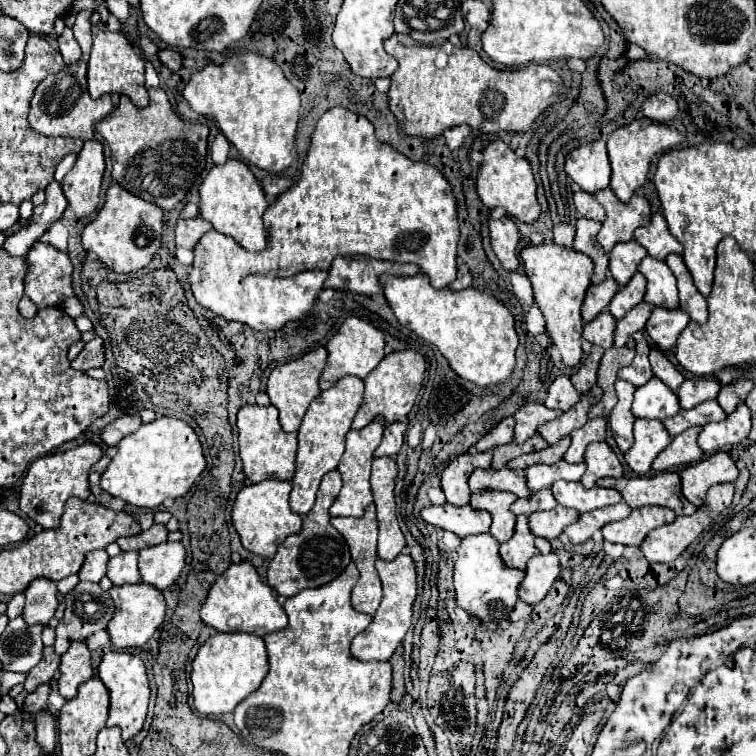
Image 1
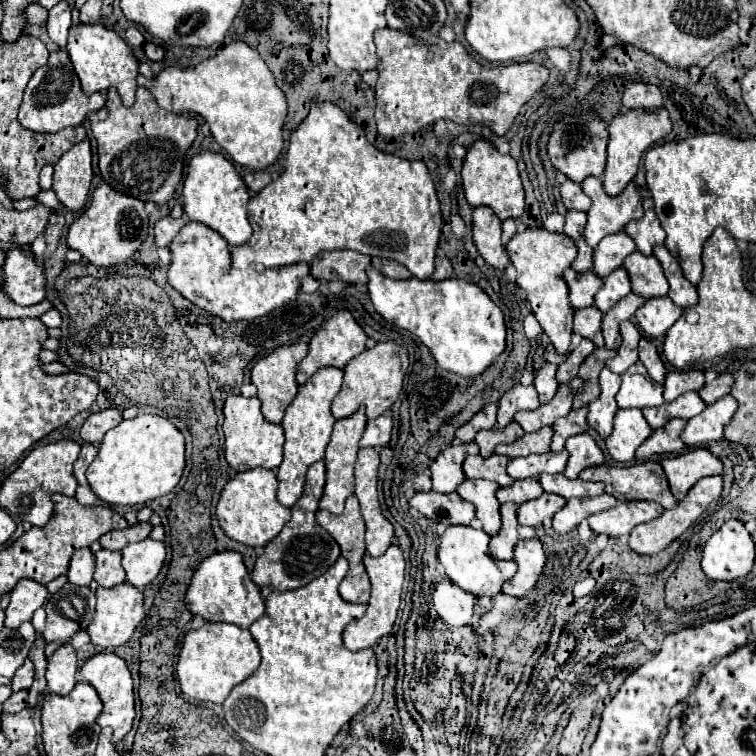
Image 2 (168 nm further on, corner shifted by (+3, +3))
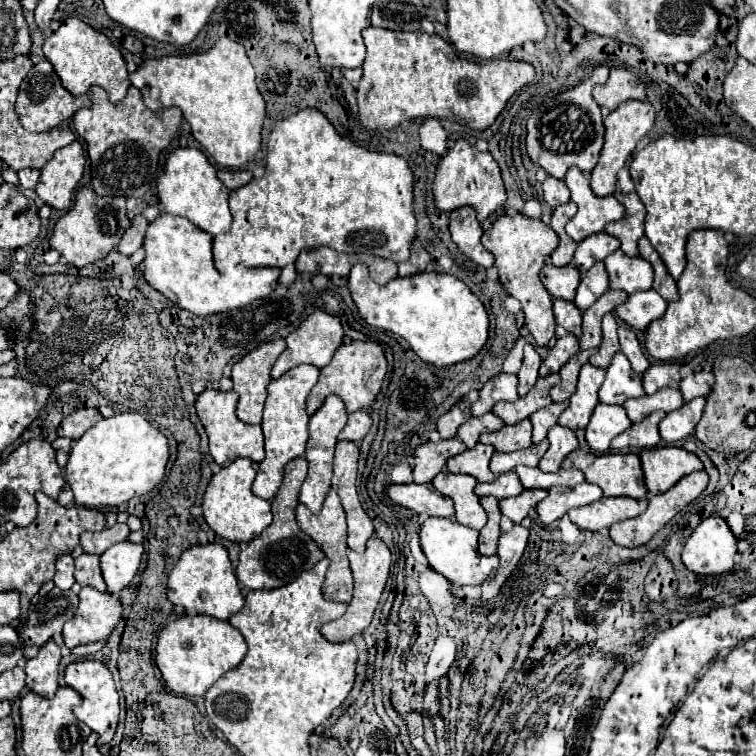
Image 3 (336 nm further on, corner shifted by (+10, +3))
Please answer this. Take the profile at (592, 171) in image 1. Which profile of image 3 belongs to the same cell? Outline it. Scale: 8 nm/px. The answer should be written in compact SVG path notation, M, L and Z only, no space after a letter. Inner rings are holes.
M599 66L585 82L545 100L529 116L529 120L527 120L527 154L549 176L563 180L565 172L571 166L577 166L585 174L589 174L595 168L595 164L599 162L605 128L603 128L603 118L601 118L601 106L593 98L593 88L605 84L607 76L609 76L609 68Z

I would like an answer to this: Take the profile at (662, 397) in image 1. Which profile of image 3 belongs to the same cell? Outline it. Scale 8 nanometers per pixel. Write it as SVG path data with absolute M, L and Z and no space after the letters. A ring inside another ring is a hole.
M617 354L607 368L607 378L599 390L603 404L623 404L629 398L645 396L641 376L637 376L625 354Z

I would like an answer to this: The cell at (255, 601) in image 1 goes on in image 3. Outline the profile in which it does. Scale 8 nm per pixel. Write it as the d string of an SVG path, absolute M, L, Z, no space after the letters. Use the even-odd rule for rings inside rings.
M197 544L183 552L181 560L169 574L167 596L175 606L183 606L185 612L207 614L219 620L229 620L245 606L245 598L241 594L239 580L233 572L229 554L221 544Z

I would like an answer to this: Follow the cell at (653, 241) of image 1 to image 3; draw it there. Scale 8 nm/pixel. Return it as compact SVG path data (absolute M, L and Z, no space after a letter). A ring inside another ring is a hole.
M619 190L615 192L615 198L625 206L625 216L617 222L611 222L605 232L621 240L621 250L627 256L639 256L637 242L645 236L645 206L637 192L631 192L623 196Z

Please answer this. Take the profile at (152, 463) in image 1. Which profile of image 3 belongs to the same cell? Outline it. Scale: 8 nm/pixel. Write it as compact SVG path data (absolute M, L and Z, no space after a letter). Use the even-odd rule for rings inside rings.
M121 412L97 422L81 440L73 442L73 450L65 468L67 486L75 494L75 502L87 508L119 506L131 498L141 498L161 484L169 462L169 440L151 426L139 412Z

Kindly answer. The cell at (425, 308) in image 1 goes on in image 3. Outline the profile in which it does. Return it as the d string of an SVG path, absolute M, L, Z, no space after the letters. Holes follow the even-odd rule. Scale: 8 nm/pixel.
M355 264L349 272L349 290L367 324L399 334L423 362L437 368L475 358L489 338L489 316L483 302L451 274L399 276L381 286L371 280L365 264Z

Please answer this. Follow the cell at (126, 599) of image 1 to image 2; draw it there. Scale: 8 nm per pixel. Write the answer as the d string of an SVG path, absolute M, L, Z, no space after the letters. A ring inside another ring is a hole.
M122 582L114 588L98 588L96 590L96 612L94 612L92 622L86 628L90 642L104 648L104 650L112 650L120 644L126 644L130 640L132 632L136 630L136 626L140 624L140 620L144 618L142 604L144 604L142 592L128 582Z

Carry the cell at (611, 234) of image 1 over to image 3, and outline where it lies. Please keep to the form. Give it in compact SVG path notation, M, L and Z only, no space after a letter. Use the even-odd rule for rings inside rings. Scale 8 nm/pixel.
M571 168L565 176L565 184L571 190L571 200L577 204L577 214L565 226L567 234L581 242L591 234L603 232L609 222L621 220L625 216L625 206L619 204L615 196L599 198L589 186L589 178L579 168Z

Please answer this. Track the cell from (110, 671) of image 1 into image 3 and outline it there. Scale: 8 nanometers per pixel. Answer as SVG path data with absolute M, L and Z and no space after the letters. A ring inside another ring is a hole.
M99 660L71 662L65 668L65 684L75 688L83 696L83 704L77 706L73 712L83 724L87 724L93 732L99 734L97 744L101 746L101 744L111 742L117 730L117 722L119 722L119 694L113 682L113 674L107 670L107 666Z

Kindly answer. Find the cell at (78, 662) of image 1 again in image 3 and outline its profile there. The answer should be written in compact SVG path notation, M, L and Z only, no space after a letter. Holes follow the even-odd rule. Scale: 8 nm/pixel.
M49 640L45 646L41 646L39 654L31 658L25 664L27 672L27 686L35 694L43 698L55 696L55 690L59 688L59 662L61 662L61 648Z

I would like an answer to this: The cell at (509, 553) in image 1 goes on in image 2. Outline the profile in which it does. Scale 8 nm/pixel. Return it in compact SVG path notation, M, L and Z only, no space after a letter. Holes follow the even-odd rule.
M502 504L500 506L502 516L502 528L500 532L490 540L490 554L498 560L510 560L514 556L514 546L518 540L518 520L516 520L516 504Z

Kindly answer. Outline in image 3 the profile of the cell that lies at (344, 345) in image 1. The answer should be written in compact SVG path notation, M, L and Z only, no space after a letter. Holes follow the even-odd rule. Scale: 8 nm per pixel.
M315 310L313 314L307 316L307 320L285 338L287 342L287 350L283 352L281 360L277 360L277 364L273 366L273 378L283 376L287 370L299 366L299 364L313 364L317 368L323 368L325 364L329 364L329 360L333 358L333 354L339 350L339 346L343 344L345 332L341 326L341 320L337 316L331 316L323 310Z

